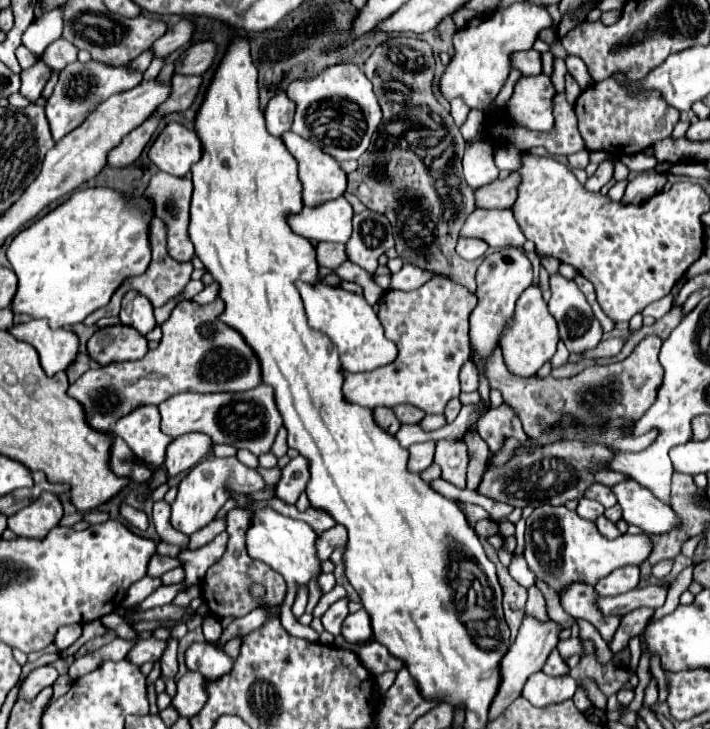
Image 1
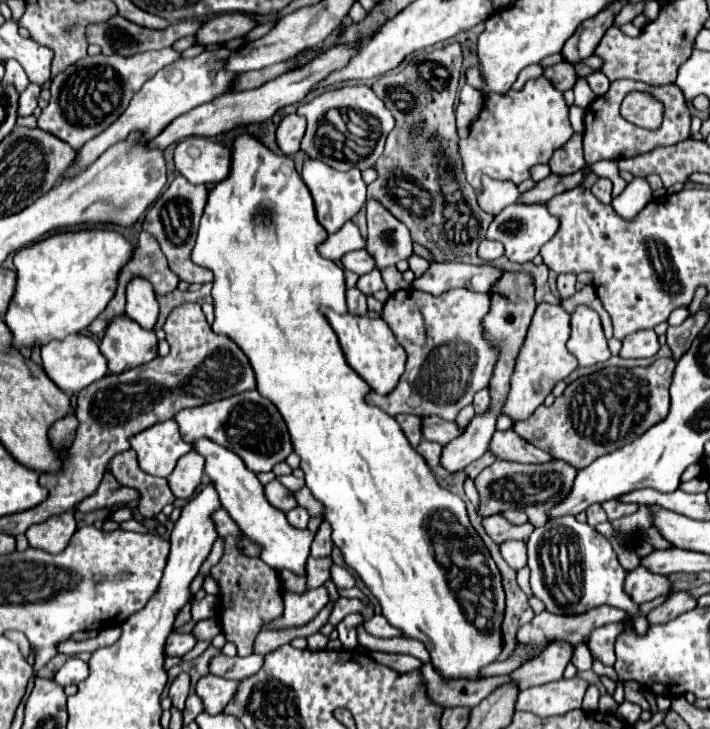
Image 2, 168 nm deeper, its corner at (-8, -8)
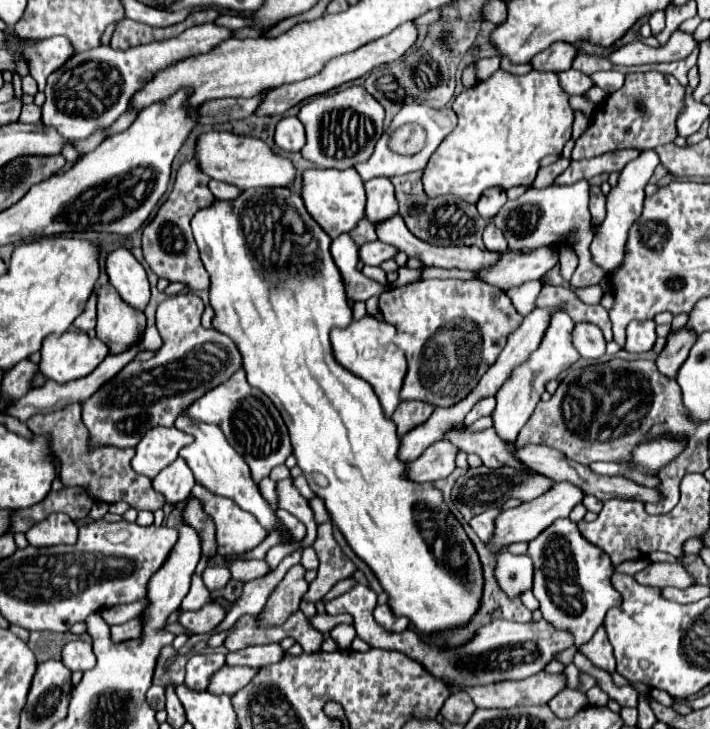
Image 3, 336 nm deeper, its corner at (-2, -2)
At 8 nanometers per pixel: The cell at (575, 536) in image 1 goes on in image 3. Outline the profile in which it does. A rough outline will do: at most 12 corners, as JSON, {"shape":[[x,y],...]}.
{"shape":[[570,518],[528,544],[544,620],[590,642],[622,602]]}

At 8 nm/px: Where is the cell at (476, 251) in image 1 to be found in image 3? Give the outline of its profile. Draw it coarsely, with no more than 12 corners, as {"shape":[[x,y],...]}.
{"shape":[[492,222],[484,228],[484,246],[508,250],[504,232]]}

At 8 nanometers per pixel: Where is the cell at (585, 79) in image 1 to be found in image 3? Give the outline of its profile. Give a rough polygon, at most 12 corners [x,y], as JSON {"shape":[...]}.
{"shape":[[596,72],[592,80],[612,94],[624,86],[620,72]]}

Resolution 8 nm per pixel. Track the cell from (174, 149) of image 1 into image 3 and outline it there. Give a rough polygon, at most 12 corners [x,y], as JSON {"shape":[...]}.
{"shape":[[212,130],[196,160],[210,178],[290,188],[294,164],[254,136]]}

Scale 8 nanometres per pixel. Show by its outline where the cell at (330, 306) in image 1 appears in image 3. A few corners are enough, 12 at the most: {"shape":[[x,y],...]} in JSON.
{"shape":[[388,322],[332,330],[336,362],[374,388],[386,418],[408,370]]}

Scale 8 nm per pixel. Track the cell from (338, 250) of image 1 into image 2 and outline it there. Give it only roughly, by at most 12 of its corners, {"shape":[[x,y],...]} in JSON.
{"shape":[[366,250],[342,256],[340,264],[358,276],[374,270]]}

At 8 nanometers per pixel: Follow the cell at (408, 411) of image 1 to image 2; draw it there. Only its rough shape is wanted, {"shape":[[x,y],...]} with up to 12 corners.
{"shape":[[422,418],[426,440],[442,446],[460,436],[454,422]]}

